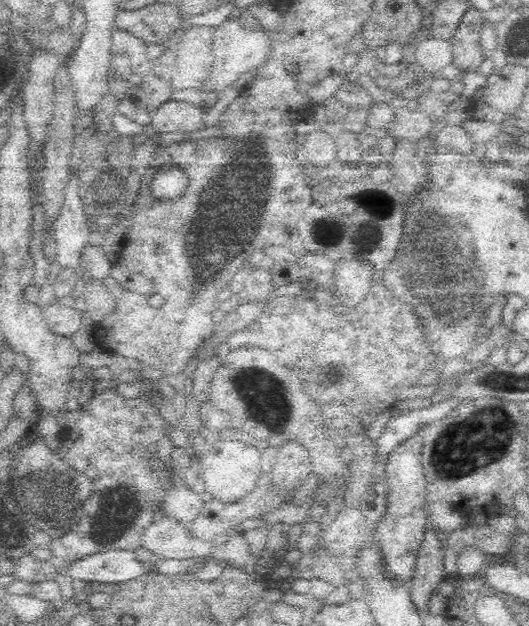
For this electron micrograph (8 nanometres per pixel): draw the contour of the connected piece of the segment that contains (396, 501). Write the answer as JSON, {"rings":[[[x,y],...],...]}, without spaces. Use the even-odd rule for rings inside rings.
{"rings":[[[421,430],[415,432],[409,440],[403,444],[388,457],[385,465],[385,476],[389,482],[387,508],[385,514],[378,522],[373,524],[377,541],[383,547],[385,563],[389,564],[387,569],[393,574],[397,574],[397,579],[407,580],[412,577],[416,567],[417,555],[425,537],[425,532],[429,526],[428,516],[425,512],[425,478],[423,478],[423,467],[421,463]]]}

